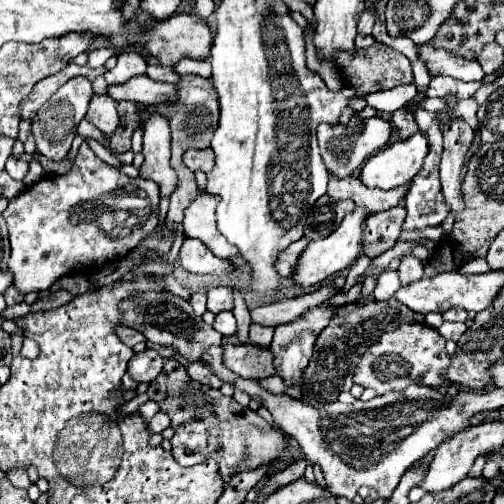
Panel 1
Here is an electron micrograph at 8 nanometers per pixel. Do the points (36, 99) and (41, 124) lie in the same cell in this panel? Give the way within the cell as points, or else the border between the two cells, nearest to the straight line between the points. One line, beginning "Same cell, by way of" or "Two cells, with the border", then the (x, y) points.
Two cells, with the border (31, 120), (36, 116), (40, 107), (43, 107), (50, 100), (50, 97), (64, 86), (64, 83), (79, 76), (87, 77), (92, 82)

